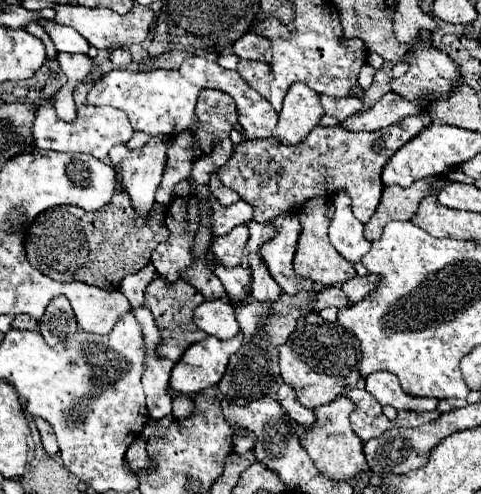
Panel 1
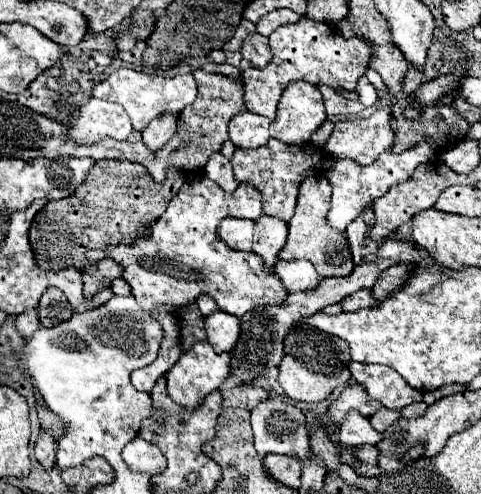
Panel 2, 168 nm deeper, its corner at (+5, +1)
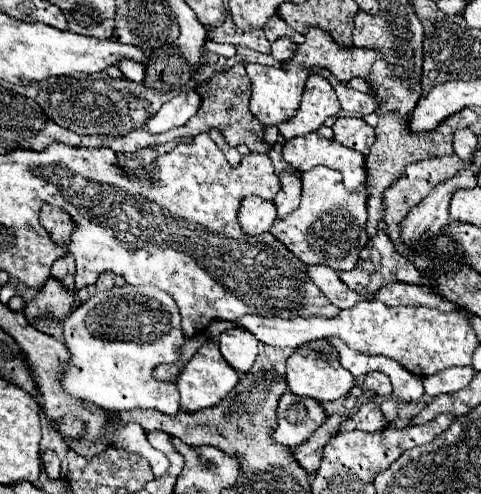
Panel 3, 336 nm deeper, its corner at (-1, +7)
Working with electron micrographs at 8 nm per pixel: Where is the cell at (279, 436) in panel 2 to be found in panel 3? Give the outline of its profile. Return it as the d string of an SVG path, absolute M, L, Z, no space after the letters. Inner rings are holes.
M288 390L280 396L276 408L278 424L272 432L272 438L288 448L298 446L324 422L324 418L324 408L314 398L296 396Z

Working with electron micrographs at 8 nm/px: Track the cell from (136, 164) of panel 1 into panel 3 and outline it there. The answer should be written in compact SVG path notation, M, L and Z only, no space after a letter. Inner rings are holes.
M188 90L174 96L148 120L148 132L162 134L176 126L186 124L198 112L198 106L200 106L200 96L196 94L196 90Z

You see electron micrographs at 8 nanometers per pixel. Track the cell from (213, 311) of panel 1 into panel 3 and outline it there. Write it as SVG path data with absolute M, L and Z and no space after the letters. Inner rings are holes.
M230 328L220 334L220 352L224 360L238 372L246 372L258 356L258 340L244 328Z

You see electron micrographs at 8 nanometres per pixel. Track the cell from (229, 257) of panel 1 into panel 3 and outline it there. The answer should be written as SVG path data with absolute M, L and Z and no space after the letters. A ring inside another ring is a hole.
M246 196L238 210L238 224L250 236L260 236L272 228L276 220L274 202L262 200L258 196Z

